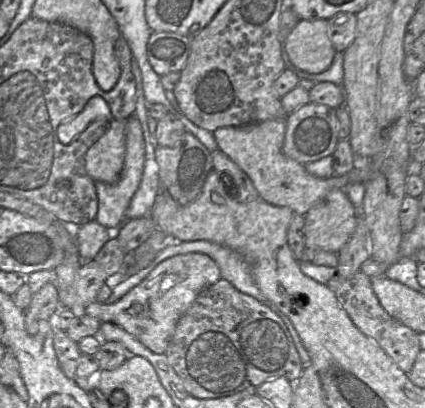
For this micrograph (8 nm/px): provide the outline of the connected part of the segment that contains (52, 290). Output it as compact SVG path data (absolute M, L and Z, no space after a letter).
M49 282L33 295L30 305L25 310L25 325L30 335L39 332L39 321L54 320L61 309L56 286Z

